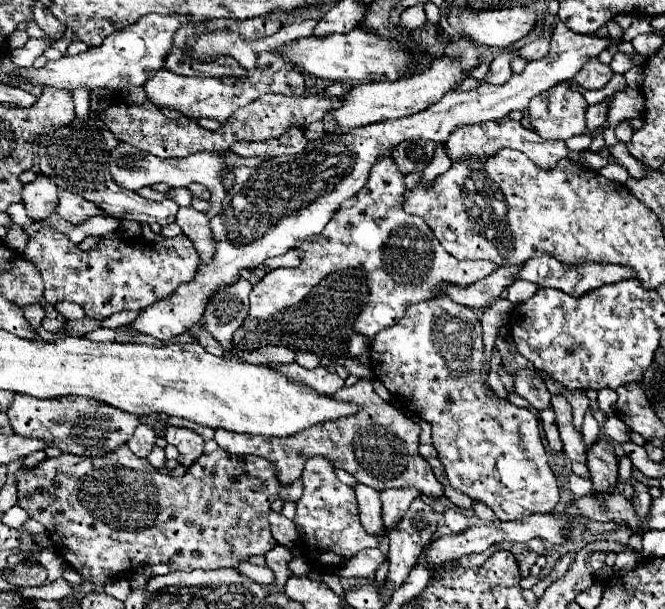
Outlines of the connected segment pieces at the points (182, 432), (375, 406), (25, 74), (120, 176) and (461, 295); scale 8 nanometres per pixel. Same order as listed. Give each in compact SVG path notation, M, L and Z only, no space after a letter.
M170 427L166 429L166 441L178 449L176 461L186 469L192 467L194 461L204 453L204 439L192 429Z
M360 379L352 387L342 387L334 395L336 401L346 401L354 405L362 405L362 413L356 413L354 417L346 417L342 421L326 421L326 425L316 425L314 429L306 429L306 433L298 433L298 437L248 437L240 433L230 431L216 431L214 441L232 455L260 455L268 461L274 461L278 469L278 479L284 485L290 485L290 481L300 479L300 473L304 469L304 463L310 457L322 455L336 469L344 469L346 473L354 475L358 483L368 485L376 491L386 489L400 489L400 487L414 487L422 495L428 495L430 499L442 499L444 489L442 483L434 477L430 465L426 459L418 453L420 443L420 425L408 419L402 411L386 403L376 395L372 389L370 379Z
M150 15L142 17L142 21L136 21L134 25L128 25L126 29L120 29L118 33L112 33L102 41L98 47L90 47L86 53L80 55L64 55L58 61L48 61L42 69L28 67L28 69L16 69L14 77L24 79L26 83L32 83L36 87L54 87L54 89L88 89L94 91L98 87L120 91L126 85L144 85L158 69L164 67L164 59L168 51L172 49L172 37L174 31L190 23L186 17L170 17L170 15Z
M118 143L112 151L110 151L110 175L112 181L118 187L130 189L130 191L138 191L142 187L150 187L154 183L166 183L168 187L188 187L190 183L202 183L210 189L212 197L210 197L210 209L206 211L206 215L212 219L220 207L222 207L222 199L224 199L224 189L222 189L222 181L220 181L220 173L222 169L226 169L224 159L220 157L220 153L194 153L190 157L184 159L162 159L156 155L150 155L146 151L140 151L128 143Z
M508 265L508 267L498 267L494 275L486 277L486 281L478 281L478 285L470 285L470 289L446 289L446 293L440 295L450 295L456 303L462 303L466 307L486 307L488 303L496 301L516 279L518 279L520 267Z

